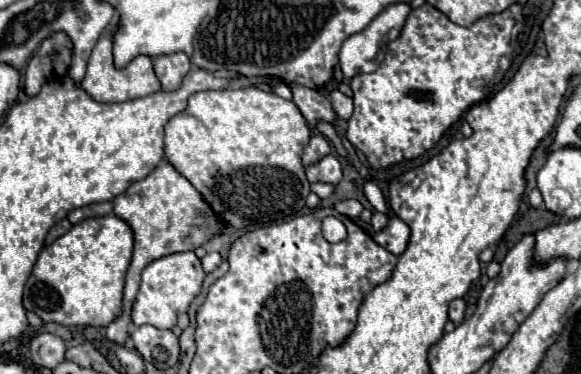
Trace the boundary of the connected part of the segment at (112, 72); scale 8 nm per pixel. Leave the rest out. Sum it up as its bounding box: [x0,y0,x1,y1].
[80,16,160,102]

